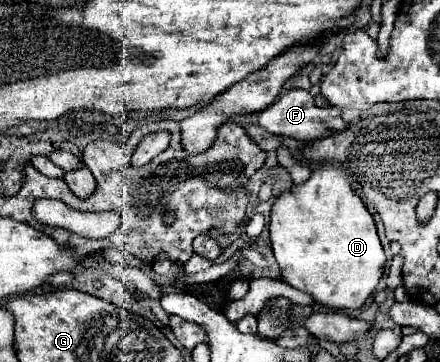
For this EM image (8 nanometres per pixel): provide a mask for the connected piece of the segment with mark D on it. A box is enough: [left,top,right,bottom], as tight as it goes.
[270,168,386,310]

